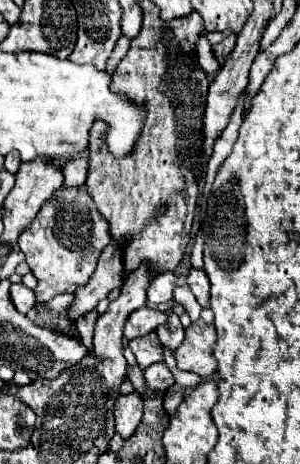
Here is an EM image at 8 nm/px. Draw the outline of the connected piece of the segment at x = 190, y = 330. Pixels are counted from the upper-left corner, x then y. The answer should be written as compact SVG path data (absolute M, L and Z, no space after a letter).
M203 319L193 321L185 329L183 343L175 349L177 367L181 371L197 373L199 377L211 377L217 371L217 361L213 359L211 345L215 343L215 327L213 323L205 323Z

